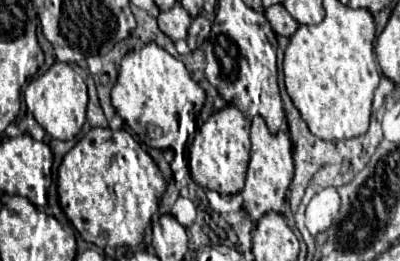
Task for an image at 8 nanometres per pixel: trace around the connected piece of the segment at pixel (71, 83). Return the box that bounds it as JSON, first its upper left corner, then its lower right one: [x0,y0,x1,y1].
[25,62,87,140]

